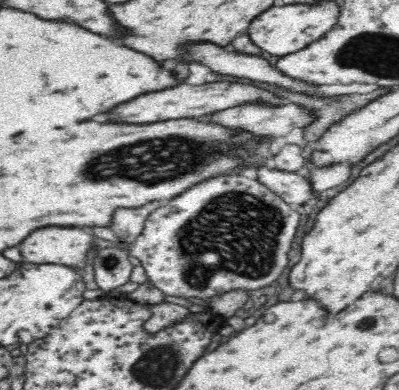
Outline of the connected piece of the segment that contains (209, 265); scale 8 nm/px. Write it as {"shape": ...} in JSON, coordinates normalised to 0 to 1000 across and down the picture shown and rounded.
{"shape":[[[539,454],[539,464],[519,464],[519,474],[489,474],[489,485],[474,485],[459,505],[449,505],[449,515],[429,515],[429,526],[409,526],[393,541],[383,541],[383,551],[368,562],[368,577],[358,587],[358,603],[343,608],[343,618],[333,618],[328,628],[318,628],[318,649],[343,659],[353,669],[353,685],[363,685],[368,705],[373,705],[373,726],[383,736],[393,736],[398,746],[409,746],[414,756],[429,762],[499,762],[499,767],[529,767],[559,751],[574,751],[584,741],[614,741],[614,746],[639,746],[639,741],[664,741],[674,736],[684,721],[694,721],[709,695],[724,679],[724,644],[734,638],[734,618],[739,618],[739,597],[749,582],[749,546],[734,541],[719,515],[709,515],[704,500],[694,500],[689,490],[679,490],[669,474],[659,474],[649,459],[619,459],[619,454]]]}

